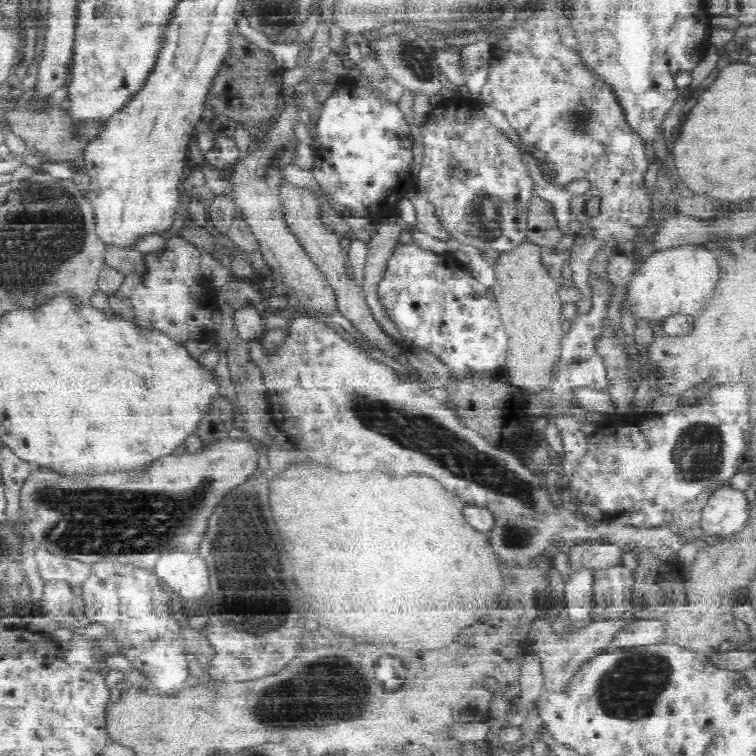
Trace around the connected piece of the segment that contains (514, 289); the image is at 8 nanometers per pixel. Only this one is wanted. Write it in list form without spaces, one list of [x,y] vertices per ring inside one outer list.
[[[524,240],[520,246],[501,253],[494,270],[497,282],[493,286],[502,326],[507,336],[505,366],[510,374],[510,384],[530,392],[542,390],[553,383],[552,370],[561,357],[564,340],[562,304],[558,295],[557,280],[552,279],[540,265],[543,248]]]

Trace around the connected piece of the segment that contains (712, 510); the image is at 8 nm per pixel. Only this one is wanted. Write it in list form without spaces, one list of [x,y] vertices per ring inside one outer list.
[[[730,484],[713,488],[701,514],[701,528],[708,535],[726,537],[739,532],[750,516],[750,504],[744,491],[736,490]]]

